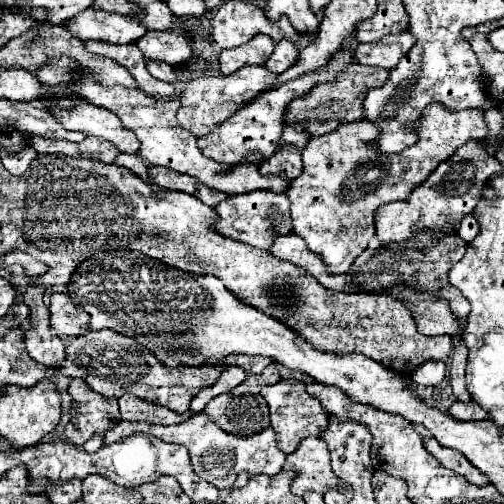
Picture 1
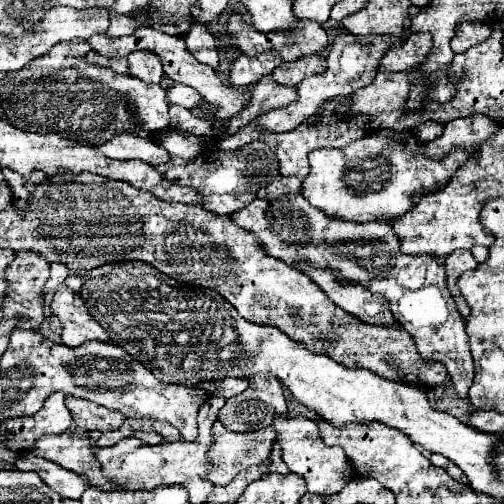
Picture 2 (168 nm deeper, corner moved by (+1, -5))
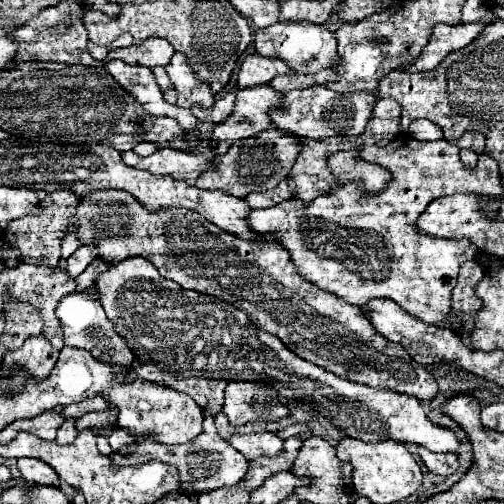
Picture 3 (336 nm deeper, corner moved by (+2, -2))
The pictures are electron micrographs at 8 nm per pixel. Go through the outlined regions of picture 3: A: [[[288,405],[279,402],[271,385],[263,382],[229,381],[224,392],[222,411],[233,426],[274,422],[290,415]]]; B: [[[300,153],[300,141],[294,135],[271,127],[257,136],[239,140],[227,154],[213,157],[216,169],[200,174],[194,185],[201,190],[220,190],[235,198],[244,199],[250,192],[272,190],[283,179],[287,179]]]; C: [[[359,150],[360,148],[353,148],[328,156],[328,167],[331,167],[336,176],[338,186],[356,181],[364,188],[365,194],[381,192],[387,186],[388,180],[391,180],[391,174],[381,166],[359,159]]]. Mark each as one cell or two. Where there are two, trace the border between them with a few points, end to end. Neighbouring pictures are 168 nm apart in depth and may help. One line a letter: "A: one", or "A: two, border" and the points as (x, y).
A: one
B: one
C: one

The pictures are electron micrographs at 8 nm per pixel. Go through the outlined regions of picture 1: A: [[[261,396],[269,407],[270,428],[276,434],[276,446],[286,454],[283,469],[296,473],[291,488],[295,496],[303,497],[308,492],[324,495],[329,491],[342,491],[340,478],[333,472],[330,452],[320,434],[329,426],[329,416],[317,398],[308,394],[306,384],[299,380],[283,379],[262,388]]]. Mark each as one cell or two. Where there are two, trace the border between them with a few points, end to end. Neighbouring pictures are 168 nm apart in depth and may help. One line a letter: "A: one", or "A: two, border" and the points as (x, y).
A: two, border (319, 437), (306, 437), (293, 451), (286, 455)

